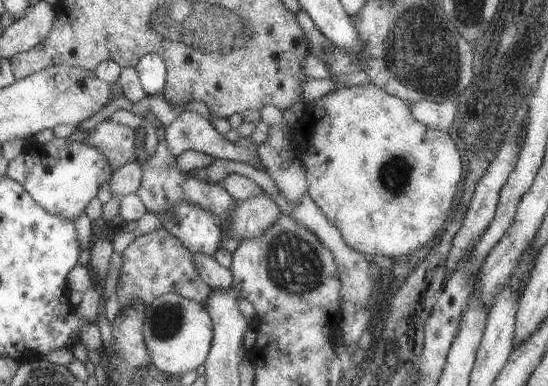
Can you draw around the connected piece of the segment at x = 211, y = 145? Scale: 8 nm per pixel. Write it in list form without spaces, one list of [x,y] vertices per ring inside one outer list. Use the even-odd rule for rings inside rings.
[[[196,111],[181,112],[170,125],[165,127],[165,130],[165,141],[168,151],[176,158],[184,153],[184,151],[202,151],[202,153],[212,155],[213,158],[246,163],[246,165],[252,165],[252,167],[259,170],[265,169],[255,146],[240,147],[240,145],[235,145],[231,141],[228,141],[226,137],[214,128],[208,119],[202,117]]]

